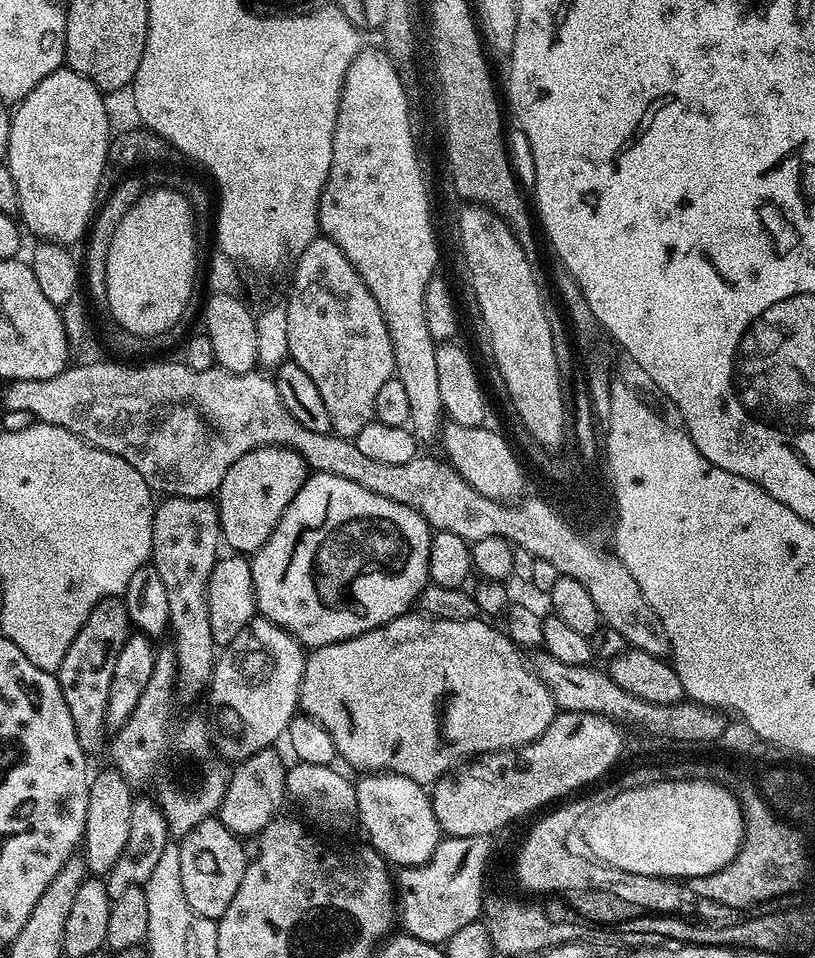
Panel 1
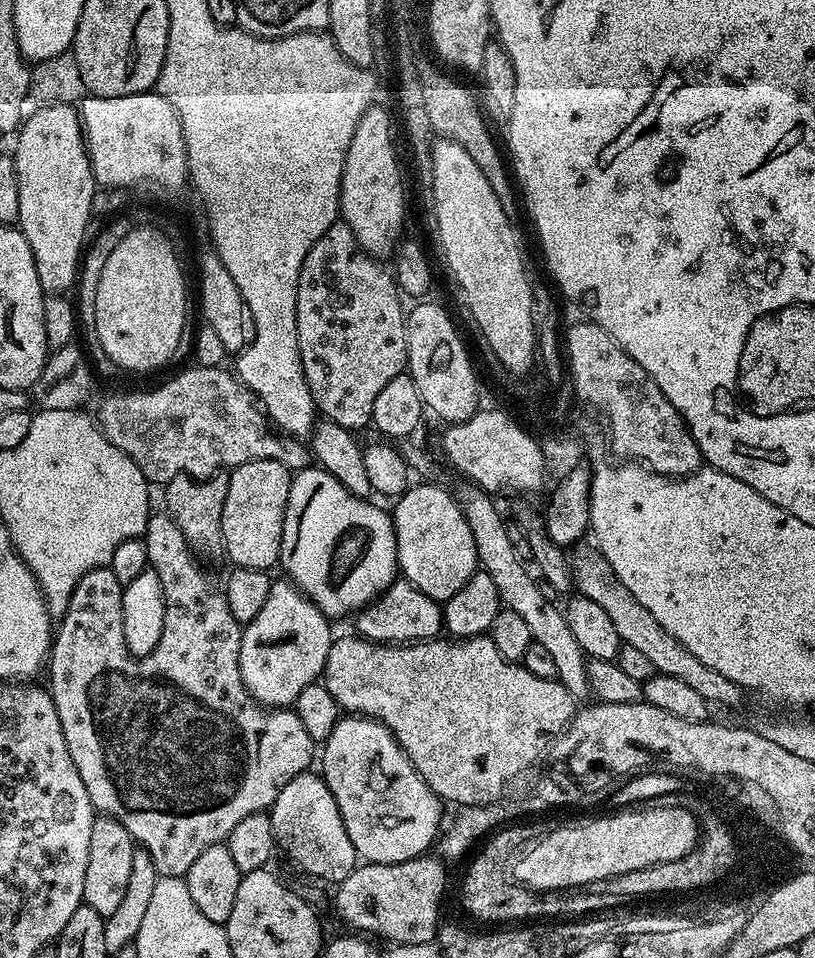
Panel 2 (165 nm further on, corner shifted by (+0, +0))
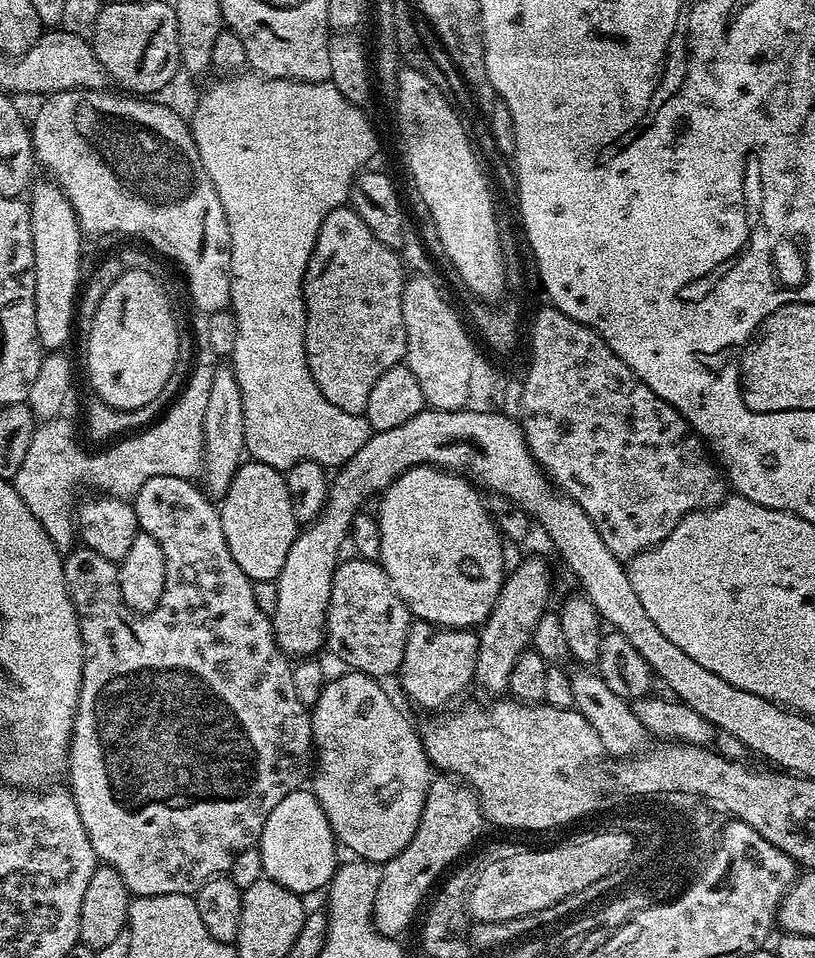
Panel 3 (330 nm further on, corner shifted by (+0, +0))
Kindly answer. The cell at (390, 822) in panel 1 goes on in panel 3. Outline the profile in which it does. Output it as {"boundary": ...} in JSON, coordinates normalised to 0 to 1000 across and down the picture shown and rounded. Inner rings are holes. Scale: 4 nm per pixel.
{"boundary":[[[436,699],[423,700],[423,706],[412,706],[399,713],[395,724],[390,733],[380,741],[383,748],[383,775],[385,778],[385,806],[388,802],[388,811],[380,814],[380,826],[388,830],[400,854],[407,863],[407,871],[418,882],[422,881],[432,888],[433,895],[443,898],[454,898],[458,902],[470,904],[475,898],[488,892],[508,875],[508,866],[513,866],[513,858],[518,854],[518,841],[523,841],[523,829],[528,825],[533,813],[533,803],[525,796],[525,788],[520,786],[520,773],[517,765],[506,761],[506,756],[498,748],[491,744],[491,739],[481,735],[481,731],[474,723],[466,719],[467,711],[465,709],[448,706],[444,701]]]}

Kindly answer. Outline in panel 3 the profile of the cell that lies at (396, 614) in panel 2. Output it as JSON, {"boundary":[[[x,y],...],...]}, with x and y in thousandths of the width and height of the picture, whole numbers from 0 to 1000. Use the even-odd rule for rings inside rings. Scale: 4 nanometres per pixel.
{"boundary":[[[440,582],[418,584],[412,590],[405,608],[405,628],[400,640],[400,676],[404,676],[428,698],[458,708],[472,708],[490,703],[498,678],[498,666],[508,646],[496,625],[483,616],[481,604],[471,598],[471,592],[459,585]]]}

